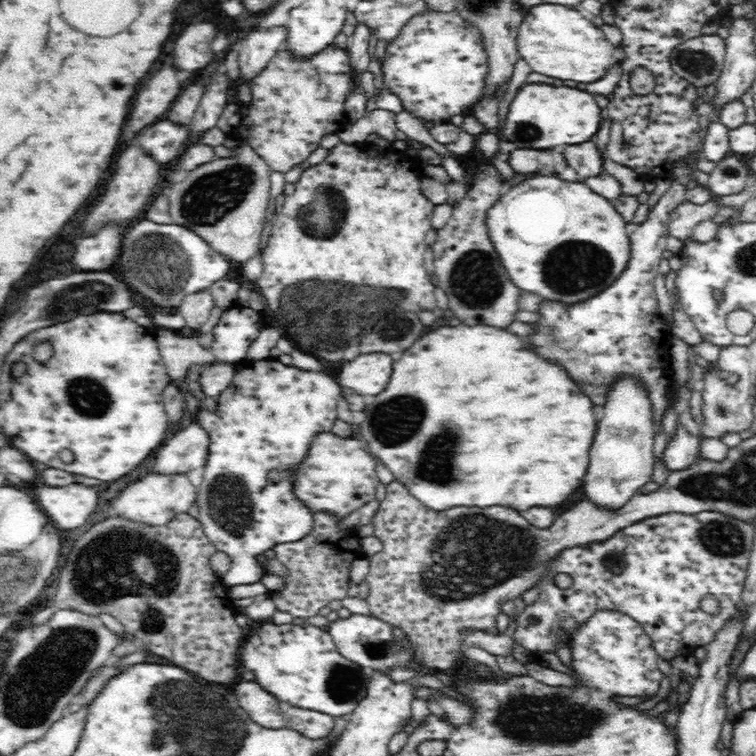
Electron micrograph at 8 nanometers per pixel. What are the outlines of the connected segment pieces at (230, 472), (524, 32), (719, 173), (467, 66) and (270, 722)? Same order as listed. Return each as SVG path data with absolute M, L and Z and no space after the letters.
M274 360L254 362L250 368L246 366L248 364L236 372L231 387L217 398L217 410L199 408L191 419L200 423L212 439L195 502L200 512L197 520L213 548L226 552L232 560L230 569L220 578L227 586L262 580L267 571L260 565L258 556L266 550L274 550L276 545L302 541L312 532L314 517L293 496L288 473L284 472L304 458L316 434L332 428L340 402L340 386L326 372L302 372L296 366L284 366Z
M561 4L536 6L536 10L524 18L518 34L520 56L534 72L584 84L606 76L606 70L614 64L614 47L606 40L604 32L588 22L577 8L566 8Z
M738 154L738 158L734 155L727 156L715 162L706 188L710 189L714 196L738 194L749 182L751 174L748 161L744 162L741 155Z
M453 10L440 11L438 14L424 13L423 16L414 18L402 31L385 50L385 59L381 65L383 86L400 97L405 110L435 124L449 122L452 116L463 115L464 111L472 109L484 90L484 76L488 70L488 57L476 29Z
M240 682L234 688L236 696L238 696L238 704L240 708L244 708L250 718L264 726L264 728L282 728L284 718L280 712L280 704L276 702L276 698L272 698L272 694L264 692L256 682Z

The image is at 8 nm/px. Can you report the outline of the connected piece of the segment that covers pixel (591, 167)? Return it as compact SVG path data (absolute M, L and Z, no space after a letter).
M582 142L564 148L564 156L568 164L578 172L580 180L598 176L602 172L602 156L594 142Z

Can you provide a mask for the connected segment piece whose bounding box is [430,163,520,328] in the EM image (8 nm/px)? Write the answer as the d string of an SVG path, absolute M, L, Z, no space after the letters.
M476 164L471 174L471 183L465 197L453 205L451 217L447 223L436 230L436 244L432 264L439 280L439 287L445 292L449 308L464 324L488 324L506 328L514 322L518 312L520 290L508 282L508 273L496 256L496 249L488 236L485 220L487 212L498 202L502 178L496 168L490 164Z

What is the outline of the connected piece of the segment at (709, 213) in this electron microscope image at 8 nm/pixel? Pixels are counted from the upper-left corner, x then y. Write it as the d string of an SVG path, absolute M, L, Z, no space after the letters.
M686 200L668 214L669 235L684 241L684 238L692 234L692 228L698 222L710 220L716 214L717 209L712 201L705 205L697 205Z

